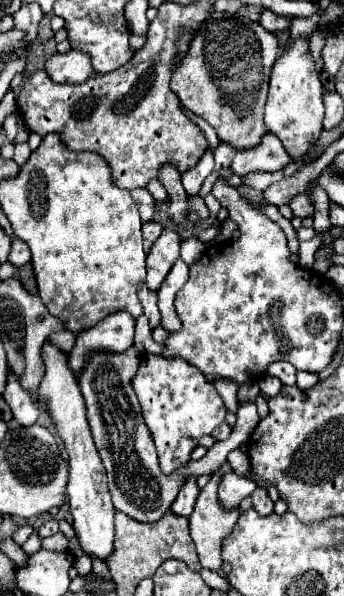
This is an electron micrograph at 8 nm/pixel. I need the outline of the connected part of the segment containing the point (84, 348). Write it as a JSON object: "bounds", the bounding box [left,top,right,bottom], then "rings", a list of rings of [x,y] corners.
{"bounds":[68,311,136,375],"rings":[[[116,311],[94,327],[82,331],[76,339],[74,349],[68,353],[72,371],[78,375],[84,359],[94,351],[116,351],[122,353],[134,345],[136,319],[126,311]]]}

